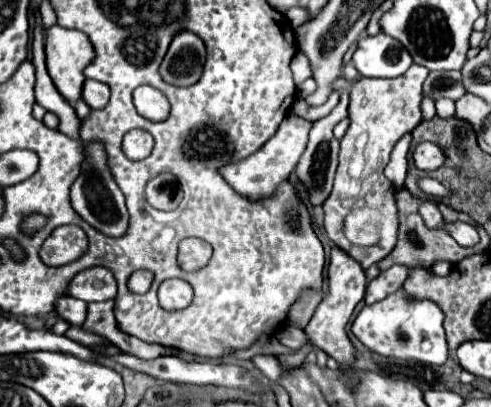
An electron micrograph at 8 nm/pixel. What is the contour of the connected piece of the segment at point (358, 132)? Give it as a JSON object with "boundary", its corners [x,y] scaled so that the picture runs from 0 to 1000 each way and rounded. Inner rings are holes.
{"boundary":[[[839,157],[839,167],[807,197],[758,197],[737,192],[713,221],[713,314],[692,344],[692,403],[680,437],[680,462],[660,496],[660,555],[668,585],[729,639],[741,658],[774,644],[807,604],[811,531],[802,501],[802,457],[782,432],[794,373],[819,329],[839,324],[855,305],[855,246],[859,246],[859,201],[868,197],[872,172],[864,162]],[[709,506],[754,506],[774,521],[770,550],[770,600],[758,609],[709,604],[709,585],[697,570],[697,536],[709,531]]]}

